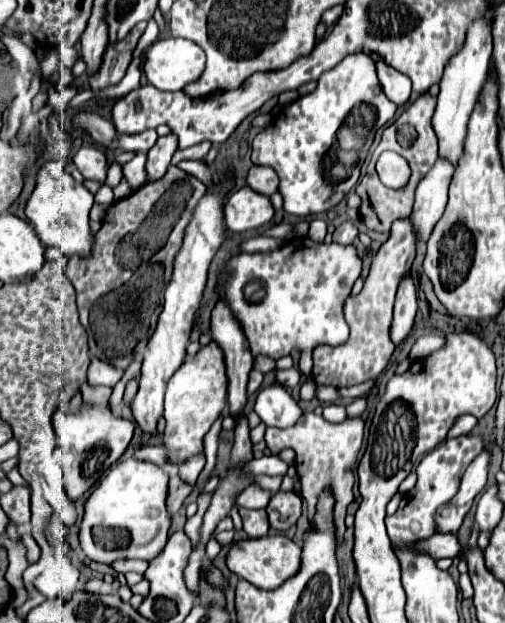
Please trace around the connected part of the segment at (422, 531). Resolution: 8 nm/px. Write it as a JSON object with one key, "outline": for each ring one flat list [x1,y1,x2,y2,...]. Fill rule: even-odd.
{"outline":[[461,435,461,437,447,439,443,445,439,445,437,449,433,449,429,455,423,457,423,461,417,467,417,485,409,493,405,493,395,515,387,517,387,533,395,547,413,545,415,541,435,535,433,513,437,511,437,507,441,507,457,493,461,475,483,449,485,449,483,435,471,435,471,437]]}

